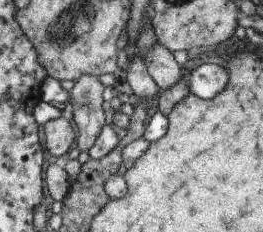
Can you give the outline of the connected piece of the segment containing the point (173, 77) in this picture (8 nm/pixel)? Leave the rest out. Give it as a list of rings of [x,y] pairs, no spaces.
[[[159,44],[144,53],[144,63],[159,89],[170,89],[183,79],[181,59]]]

